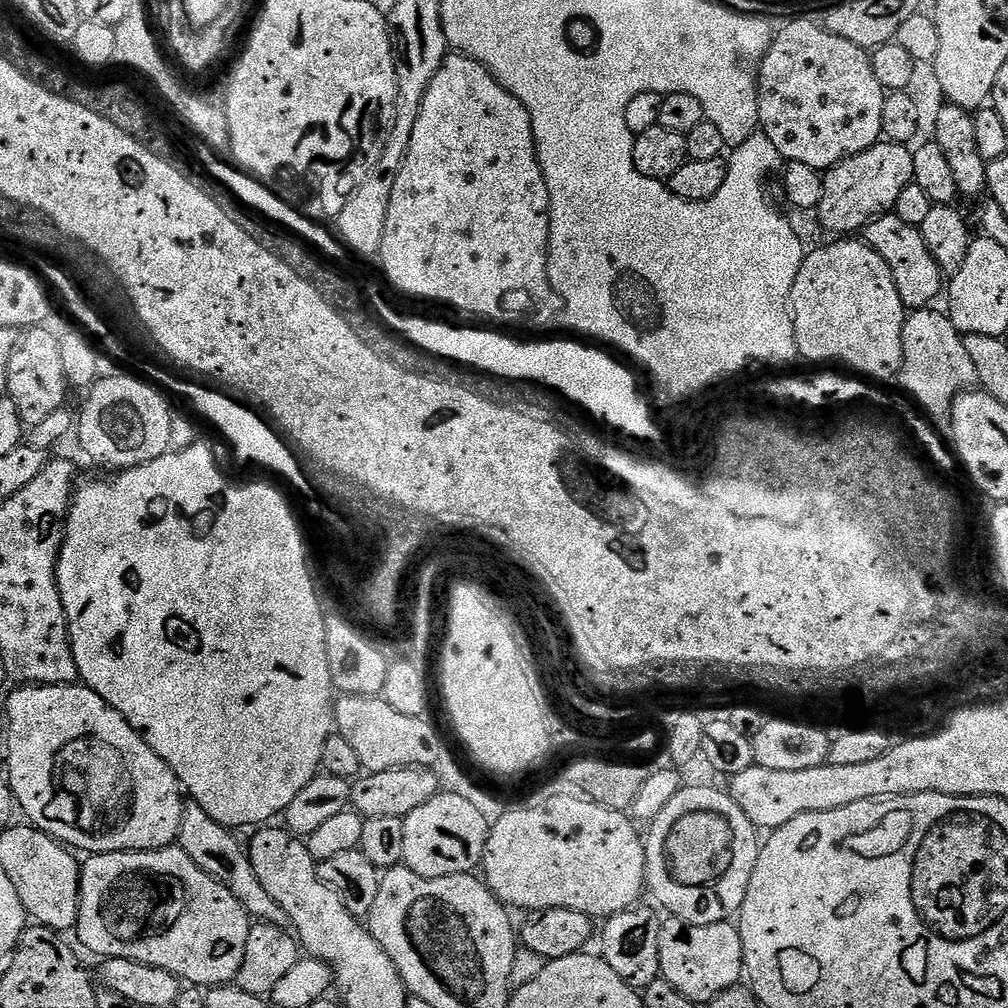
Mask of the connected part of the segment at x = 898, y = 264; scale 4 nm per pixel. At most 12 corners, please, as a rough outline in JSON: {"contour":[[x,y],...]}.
{"contour":[[879,216],[862,239],[890,266],[905,309],[946,284],[919,228]]}

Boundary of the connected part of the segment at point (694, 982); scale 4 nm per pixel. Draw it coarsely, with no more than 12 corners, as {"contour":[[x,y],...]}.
{"contour":[[665,919],[663,980],[697,1006],[745,975],[740,929]]}

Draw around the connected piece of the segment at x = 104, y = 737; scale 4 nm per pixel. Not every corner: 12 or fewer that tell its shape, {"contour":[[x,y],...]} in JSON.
{"contour":[[83,683],[17,687],[6,779],[84,854],[177,843],[180,779]]}

